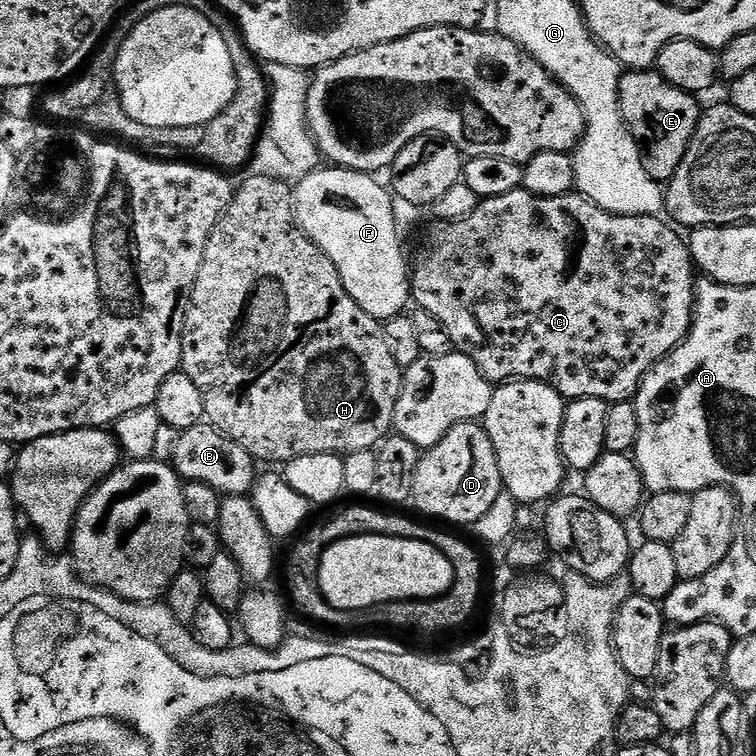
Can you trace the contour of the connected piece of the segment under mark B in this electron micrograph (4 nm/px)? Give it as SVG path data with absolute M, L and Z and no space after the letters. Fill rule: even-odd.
M201 422L183 429L172 444L170 463L176 469L176 475L185 481L206 482L213 490L226 496L248 496L258 479L258 461L246 450L238 446L234 438L224 432L217 432L213 424Z

